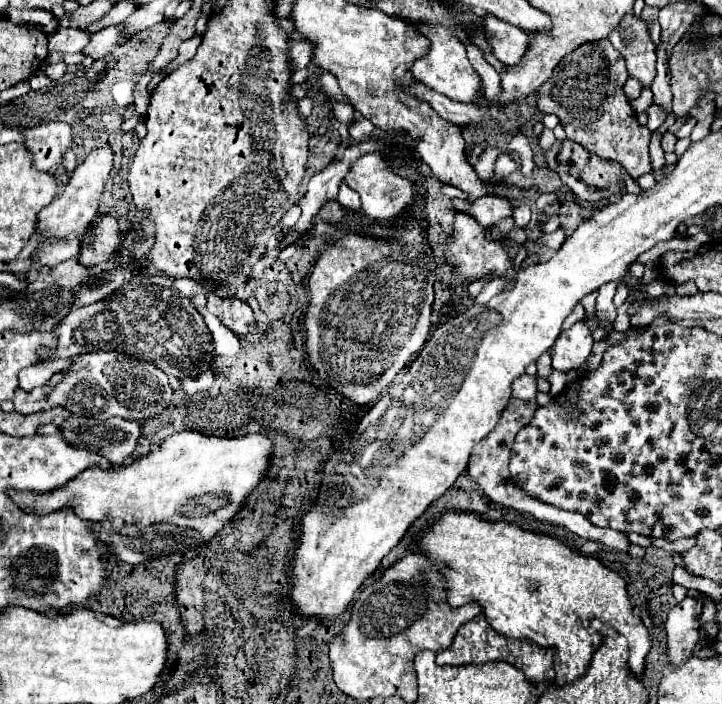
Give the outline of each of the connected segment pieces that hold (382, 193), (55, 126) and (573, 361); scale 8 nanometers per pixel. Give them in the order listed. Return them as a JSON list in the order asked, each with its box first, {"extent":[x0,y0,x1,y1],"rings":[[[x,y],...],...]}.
[{"extent":[344,153,414,223],"rings":[[[368,153],[368,155],[362,155],[358,161],[354,161],[350,171],[346,173],[344,181],[348,183],[348,187],[352,187],[360,195],[362,211],[378,223],[390,221],[390,219],[402,215],[404,209],[414,201],[412,183],[408,179],[392,173],[392,169],[388,167],[388,163],[384,161],[384,157],[380,153]]]},{"extent":[22,123,72,187],"rings":[[[46,123],[46,125],[40,125],[40,127],[34,127],[34,129],[26,129],[22,131],[22,135],[26,137],[24,139],[24,145],[28,147],[30,151],[30,159],[32,159],[32,167],[38,169],[38,171],[44,171],[44,173],[50,173],[54,175],[62,187],[68,183],[68,175],[64,171],[64,167],[60,167],[62,163],[62,153],[70,147],[70,141],[72,141],[72,127],[68,123]]]},{"extent":[552,321,592,371],"rings":[[[586,321],[574,323],[568,331],[562,331],[558,337],[558,343],[552,347],[552,367],[558,371],[570,371],[578,369],[586,363],[590,351],[592,351],[592,335],[586,325]]]}]

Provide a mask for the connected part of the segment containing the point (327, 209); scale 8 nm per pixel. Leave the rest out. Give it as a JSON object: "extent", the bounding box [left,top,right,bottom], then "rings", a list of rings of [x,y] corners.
{"extent":[320,201,344,223],"rings":[[[328,201],[328,203],[322,207],[320,217],[322,217],[326,223],[338,223],[338,221],[344,217],[344,209],[342,209],[340,203],[336,203],[336,201]]]}

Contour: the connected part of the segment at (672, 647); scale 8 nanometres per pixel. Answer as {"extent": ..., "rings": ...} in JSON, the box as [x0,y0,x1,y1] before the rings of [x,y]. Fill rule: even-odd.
{"extent":[664,597,702,665],"rings":[[[686,597],[668,613],[664,625],[668,637],[668,659],[674,665],[682,665],[692,657],[694,645],[700,641],[700,613],[702,599]]]}

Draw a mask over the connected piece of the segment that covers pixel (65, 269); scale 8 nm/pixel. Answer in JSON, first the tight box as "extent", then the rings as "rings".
{"extent":[50,259,90,289],"rings":[[[68,259],[68,261],[60,263],[58,267],[54,267],[50,277],[62,289],[82,289],[84,283],[90,279],[88,269],[74,259]]]}

